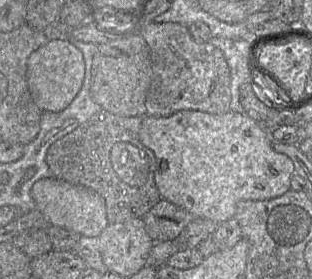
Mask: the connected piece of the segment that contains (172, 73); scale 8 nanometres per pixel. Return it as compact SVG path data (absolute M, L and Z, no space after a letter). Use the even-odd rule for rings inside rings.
M150 21L139 32L149 48L152 68L146 115L167 117L181 110L222 114L230 110L230 70L219 48L210 42L197 42L188 27L175 22Z

